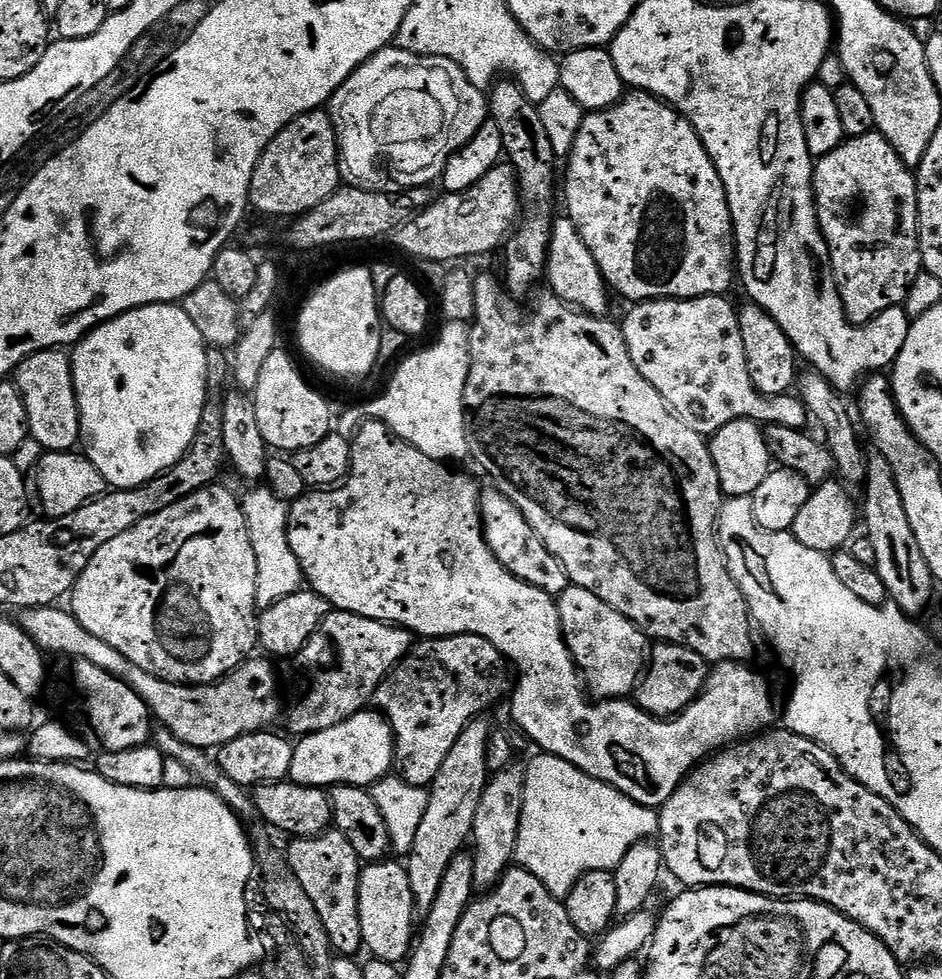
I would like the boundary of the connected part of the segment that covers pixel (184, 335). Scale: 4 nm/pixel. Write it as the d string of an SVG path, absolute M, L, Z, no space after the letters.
M176 302L170 304L147 304L141 308L132 308L128 312L123 312L121 316L115 316L114 319L106 320L97 328L93 328L83 340L79 341L71 349L74 390L76 391L78 410L80 411L82 448L87 455L88 461L102 474L105 485L116 490L141 488L146 482L150 482L156 476L161 476L163 472L167 472L169 468L178 464L181 458L188 453L189 448L196 441L196 431L200 425L204 405L209 403L210 400L208 379L206 378L207 353L208 348L202 334L198 334L198 329L194 326L194 322L190 322L186 310Z

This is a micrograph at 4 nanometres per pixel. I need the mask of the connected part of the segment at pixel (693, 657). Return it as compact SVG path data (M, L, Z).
M653 643L650 648L650 663L647 665L640 683L636 685L635 703L639 704L645 712L651 712L653 716L674 718L679 712L686 710L686 706L690 706L700 697L708 683L709 675L710 665L707 660L702 658L702 654L694 654L694 650L681 644Z

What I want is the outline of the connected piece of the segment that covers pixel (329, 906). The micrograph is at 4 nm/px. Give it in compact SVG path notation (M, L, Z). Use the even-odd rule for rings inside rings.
M335 830L321 832L319 836L302 836L289 844L292 845L287 845L286 855L290 870L294 870L294 878L302 882L302 890L306 890L310 902L314 902L314 910L318 910L318 918L322 918L333 953L344 958L359 957L364 948L362 924L358 918L362 861L354 854L354 846Z

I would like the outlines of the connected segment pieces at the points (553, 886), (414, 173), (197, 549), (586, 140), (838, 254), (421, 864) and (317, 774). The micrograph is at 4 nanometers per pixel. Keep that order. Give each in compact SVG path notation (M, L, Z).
M536 754L526 764L524 774L526 798L522 806L522 822L518 830L515 863L525 868L550 894L566 898L570 890L587 872L612 872L636 844L651 841L660 830L660 813L622 794L614 786L586 774L557 756Z
M389 46L383 48L381 52L375 52L365 64L360 64L358 70L354 70L354 74L350 74L350 78L346 78L346 82L342 86L338 86L338 90L326 105L326 111L332 117L332 128L336 131L336 147L342 157L340 175L343 183L350 188L361 188L371 192L388 192L389 190L435 185L441 179L447 160L474 138L484 121L490 116L485 93L474 87L470 78L466 78L464 71L454 61L437 56L419 56L395 46Z
M220 482L210 484L207 488L182 498L182 502L174 502L174 506L166 506L166 510L138 522L138 526L126 530L126 534L118 534L118 538L110 538L110 542L106 542L106 546L102 546L102 550L98 550L98 554L90 558L86 570L82 570L70 593L72 615L78 618L78 622L82 622L82 626L86 626L86 630L90 630L90 634L94 634L94 638L102 638L102 642L114 646L114 650L118 650L118 654L134 662L134 666L142 666L142 670L163 680L169 680L171 684L185 686L215 684L216 681L224 679L229 672L236 671L241 664L245 663L250 656L248 651L252 647L255 649L258 644L256 634L258 562L255 560L254 547L250 542L241 501L239 499L236 501L235 494L230 489L223 488L222 485L223 483Z
M632 90L617 101L611 108L600 111L589 111L585 115L582 126L574 138L572 152L566 157L568 164L568 181L562 184L562 200L568 203L567 219L578 226L578 234L582 234L582 242L590 246L590 254L594 254L594 262L602 270L608 287L613 293L621 292L628 302L646 300L693 300L699 296L724 296L727 288L734 280L734 229L732 215L726 198L726 190L722 186L722 178L698 138L698 134L690 126L690 122L679 112L675 112L669 104L651 96L648 92Z
M872 131L865 136L854 136L845 139L834 150L830 150L830 154L819 157L815 161L814 171L812 173L812 189L816 195L816 217L820 223L822 234L828 243L830 250L830 262L832 263L832 273L836 279L836 285L840 291L842 298L842 306L844 312L848 315L848 319L857 326L868 326L875 316L883 317L885 314L891 313L893 308L899 308L905 302L908 291L912 288L912 283L919 276L922 276L922 265L920 263L920 219L918 218L918 194L916 193L916 177L913 169L907 168L902 162L902 158L894 150L894 146L890 146L890 142L886 137L881 136L879 132Z
M484 718L471 720L466 730L458 734L458 742L454 742L450 754L446 754L442 770L438 770L438 778L434 778L430 785L422 826L418 826L412 850L406 856L412 902L417 913L427 914L430 906L434 906L434 898L438 898L438 886L442 886L442 874L446 874L446 866L450 866L450 862L469 843L474 814L478 810L478 802L482 802L490 775L486 766L489 735L490 727Z
M361 710L329 730L301 737L294 746L289 781L311 788L328 788L338 784L370 788L393 769L395 740L392 728L379 713Z

